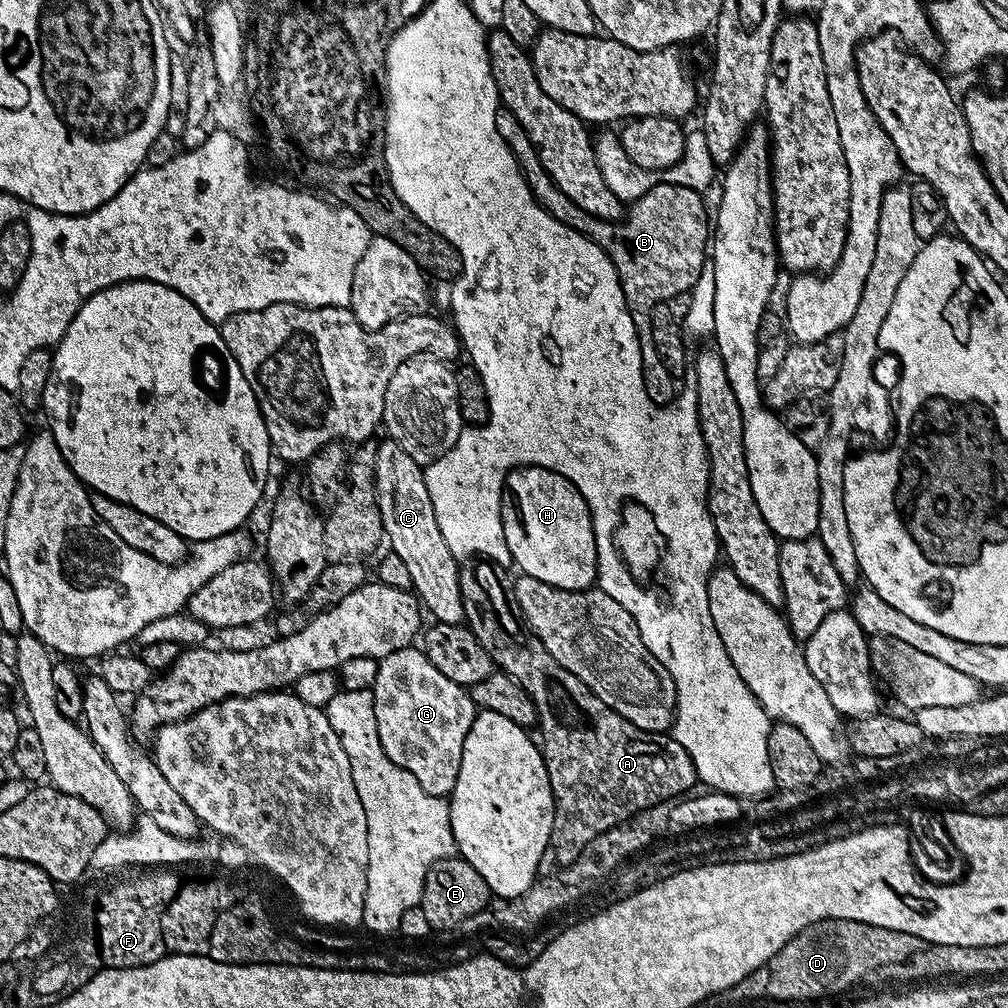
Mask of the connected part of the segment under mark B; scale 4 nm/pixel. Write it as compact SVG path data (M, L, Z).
M507 110L497 111L494 126L520 164L522 174L526 178L530 190L536 196L536 201L554 218L558 218L558 222L570 226L575 232L583 232L596 245L604 249L604 253L610 258L610 262L618 274L622 294L626 298L626 306L630 310L630 318L637 330L645 327L646 317L652 313L654 306L675 301L675 296L680 296L683 292L691 293L695 289L698 278L706 266L706 257L710 252L710 212L704 209L704 196L699 191L679 182L674 184L657 182L652 185L648 193L630 204L623 218L615 222L597 220L595 216L588 216L586 210L582 210L582 206L570 202L570 198L566 198L566 194L562 194L562 190L558 190L556 183L548 177L544 167L540 165L536 147L530 142L526 130L522 130L522 126L518 122L518 118L514 118L514 114L510 114Z

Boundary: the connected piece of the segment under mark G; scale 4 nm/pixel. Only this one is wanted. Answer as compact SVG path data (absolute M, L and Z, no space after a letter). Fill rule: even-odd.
M409 646L377 663L376 683L370 691L374 698L379 738L386 754L400 768L414 774L422 790L432 796L447 797L454 790L454 782L458 782L458 768L462 766L462 748L478 711L469 689L465 685L450 682L450 678L446 678L446 674L442 674L442 670L438 670L438 666L430 662L423 650Z

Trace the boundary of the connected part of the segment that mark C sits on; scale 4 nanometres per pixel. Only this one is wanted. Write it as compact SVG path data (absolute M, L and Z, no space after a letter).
M391 438L381 439L376 445L376 497L378 510L382 514L382 526L386 537L387 547L391 552L406 562L410 570L412 588L421 605L436 615L435 619L441 624L464 624L464 598L460 589L460 564L446 546L446 538L442 538L442 530L438 526L438 518L434 514L434 502L430 502L430 490L426 490L424 468L398 446L398 442Z

